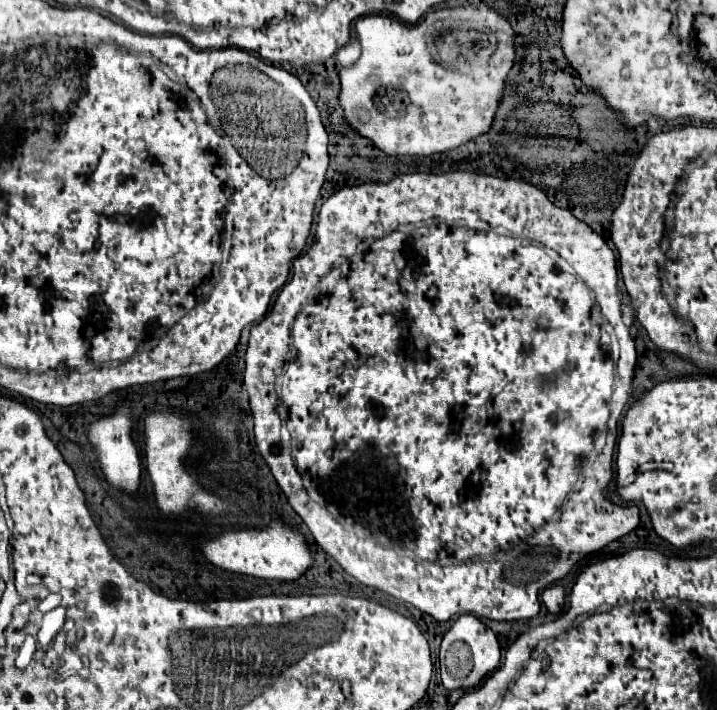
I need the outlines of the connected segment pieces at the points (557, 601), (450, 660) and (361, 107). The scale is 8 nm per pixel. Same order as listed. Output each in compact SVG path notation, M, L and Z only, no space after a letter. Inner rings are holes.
M552 585L542 593L542 601L548 607L550 613L560 613L564 609L564 601L566 601L566 593L564 587L560 585Z
M462 615L454 621L450 631L444 635L442 647L440 647L440 663L446 667L450 677L442 677L446 689L458 689L458 687L474 687L480 683L480 679L494 671L500 663L500 645L490 627L486 627L480 619L474 615ZM454 681L454 683L446 683Z
M480 4L480 6L463 6L457 8L445 8L439 12L426 13L426 16L416 25L404 25L396 17L390 15L366 15L356 21L354 25L356 37L362 45L362 55L360 59L352 65L340 71L340 83L342 83L342 93L340 93L340 105L344 107L344 117L346 121L364 137L372 139L376 147L386 151L388 155L432 155L432 153L442 153L460 147L462 143L474 139L476 135L484 133L490 129L490 123L494 119L494 113L498 109L498 99L504 89L504 79L514 63L514 31L506 19L502 19L498 13L494 13L490 6Z

